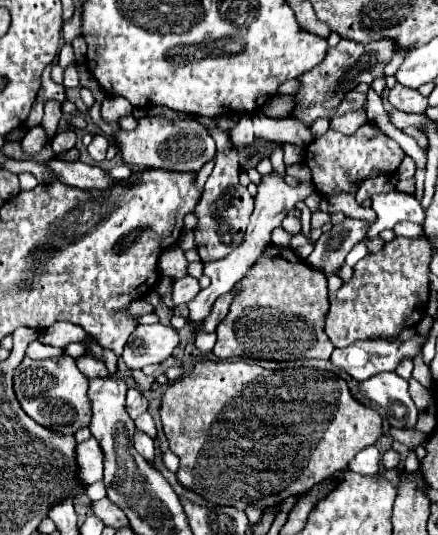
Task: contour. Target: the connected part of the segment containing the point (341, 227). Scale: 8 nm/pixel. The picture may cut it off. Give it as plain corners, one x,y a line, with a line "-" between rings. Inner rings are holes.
345,218
329,232
323,232
323,236
315,242
315,250
305,262
325,274
337,274
339,268
345,264
345,256
349,254
353,244
365,236
367,228
369,222

